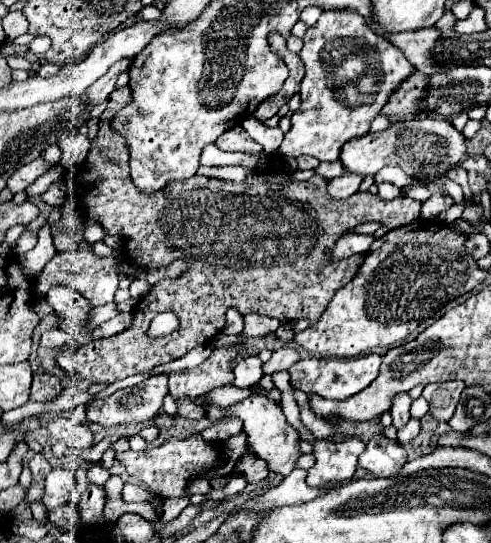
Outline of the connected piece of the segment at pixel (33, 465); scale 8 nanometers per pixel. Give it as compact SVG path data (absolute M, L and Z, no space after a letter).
M34 453L28 459L28 469L32 471L32 487L28 489L28 497L26 501L40 501L42 493L44 493L44 479L50 473L50 463L44 457L44 453Z

